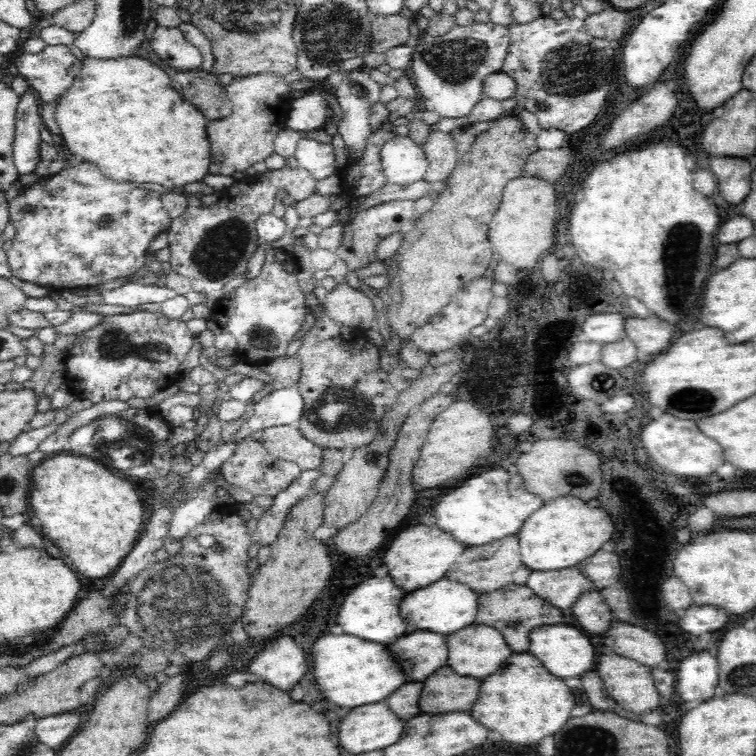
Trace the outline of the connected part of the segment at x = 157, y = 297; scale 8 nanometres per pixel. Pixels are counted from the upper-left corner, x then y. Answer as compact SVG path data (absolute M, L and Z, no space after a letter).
M127 282L118 288L104 290L101 293L101 300L104 304L114 304L114 306L137 307L148 302L162 304L165 300L170 300L176 295L173 290L166 286L146 286L140 283Z

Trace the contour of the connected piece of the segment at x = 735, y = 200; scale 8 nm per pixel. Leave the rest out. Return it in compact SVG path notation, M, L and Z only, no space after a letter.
M709 156L710 171L718 183L718 196L730 204L741 204L751 188L754 164L735 156Z

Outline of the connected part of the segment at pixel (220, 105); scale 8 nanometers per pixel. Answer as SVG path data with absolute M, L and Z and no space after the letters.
M202 69L178 71L171 77L171 83L190 104L202 110L208 121L220 120L230 116L233 104L224 87L220 85L218 75Z

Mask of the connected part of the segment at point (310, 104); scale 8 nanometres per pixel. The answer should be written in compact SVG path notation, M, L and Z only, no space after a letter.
M311 94L291 100L285 112L285 128L296 132L318 132L330 121L331 112L324 94Z

